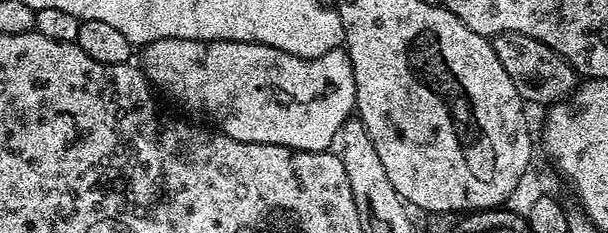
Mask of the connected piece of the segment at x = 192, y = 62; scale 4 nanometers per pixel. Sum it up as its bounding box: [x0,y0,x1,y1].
[141,39,355,153]

